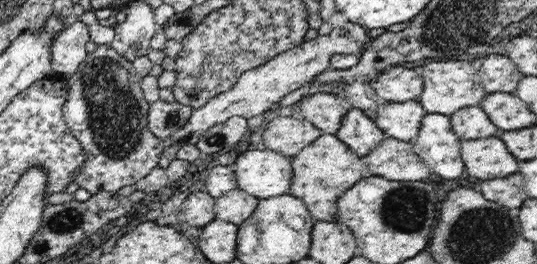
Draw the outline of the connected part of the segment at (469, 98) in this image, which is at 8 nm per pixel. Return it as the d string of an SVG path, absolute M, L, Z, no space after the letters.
M448 60L445 62L430 62L420 67L423 79L423 92L419 102L427 114L441 114L452 116L464 107L476 107L487 93L479 80L477 63L467 60Z

